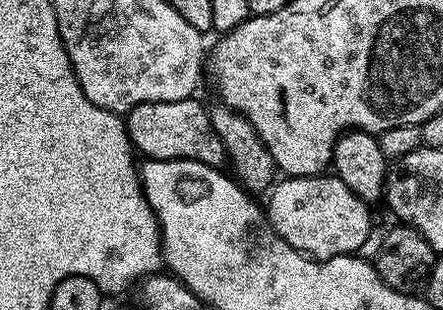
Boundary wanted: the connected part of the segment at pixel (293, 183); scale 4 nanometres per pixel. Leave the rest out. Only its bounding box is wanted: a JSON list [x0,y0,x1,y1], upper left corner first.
[265,173,373,261]

